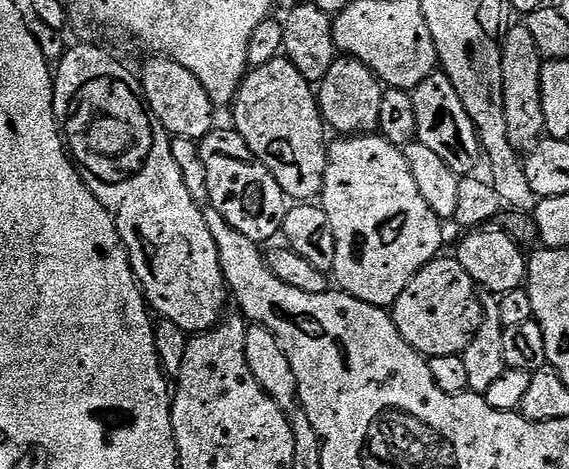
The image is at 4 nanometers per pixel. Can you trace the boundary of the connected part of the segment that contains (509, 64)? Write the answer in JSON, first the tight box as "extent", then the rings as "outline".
{"extent":[501,22,545,150],"outline":[[[517,22],[513,29],[504,33],[501,41],[501,61],[503,62],[503,111],[507,114],[507,138],[518,150],[532,149],[538,140],[545,136],[543,122],[543,94],[539,90],[539,74],[543,57],[535,46],[535,38],[531,38],[531,30],[525,28],[524,23]]]}

